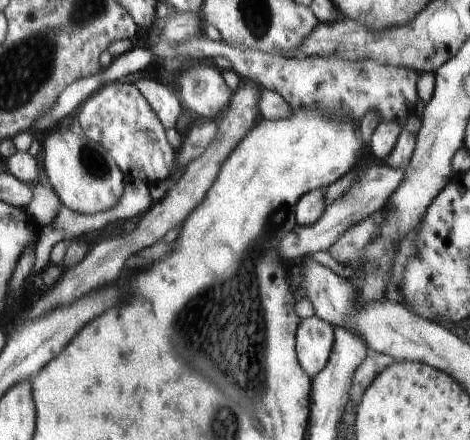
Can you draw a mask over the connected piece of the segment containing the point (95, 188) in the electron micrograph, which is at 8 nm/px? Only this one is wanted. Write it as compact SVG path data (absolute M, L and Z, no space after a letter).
M78 127L59 132L48 131L42 151L42 173L67 209L81 214L105 212L120 201L126 188L124 173L104 146L89 139Z

